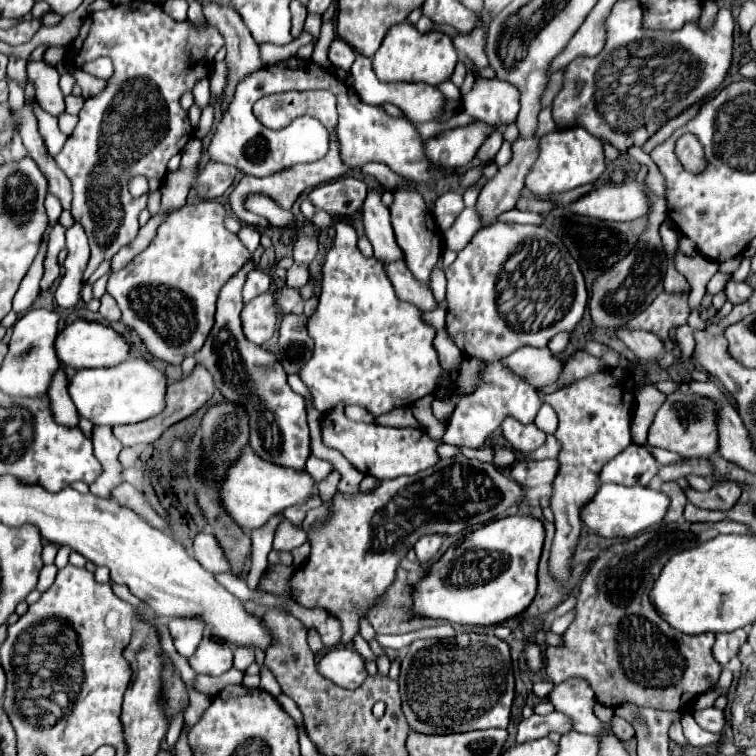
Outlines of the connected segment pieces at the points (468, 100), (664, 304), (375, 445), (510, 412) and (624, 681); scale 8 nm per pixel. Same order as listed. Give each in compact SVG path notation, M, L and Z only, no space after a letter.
M477 78L473 88L463 94L463 110L475 120L495 126L509 126L519 112L519 92L499 78Z
M659 294L649 308L645 308L639 316L635 316L627 328L643 328L649 332L659 332L663 340L667 340L667 350L675 346L671 340L669 332L677 326L687 324L689 318L689 306L687 306L687 296L671 296L671 294Z
M337 404L333 410L323 414L321 436L325 446L339 450L359 472L363 472L365 476L373 476L377 480L415 474L439 462L439 456L435 454L439 442L431 440L423 430L415 430L415 428L395 430L395 428L385 428L375 424L353 422L345 416L345 404Z
M501 360L489 362L483 366L477 390L473 394L463 396L453 412L453 418L449 420L449 426L445 430L443 442L453 444L453 446L469 446L469 448L481 448L487 436L493 434L501 422L511 416L519 420L521 424L531 424L535 420L535 414L539 412L541 406L541 396L535 386L525 382L521 376L513 374L511 370L501 366Z
M721 520L715 524L691 524L691 522L665 524L659 526L657 530L647 530L637 538L613 544L611 548L603 550L599 558L593 560L591 568L585 574L585 580L579 590L577 618L563 634L565 644L561 648L545 648L543 652L547 678L555 684L571 676L585 678L591 684L597 702L611 708L623 702L633 702L637 706L659 708L659 710L685 710L693 698L707 692L717 682L723 670L711 656L711 644L715 642L715 634L705 632L705 634L689 636L677 632L655 612L653 604L649 602L649 592L661 568L667 564L671 556L685 550L685 546L693 548L719 534L733 534L733 532L747 534L749 526L731 520Z

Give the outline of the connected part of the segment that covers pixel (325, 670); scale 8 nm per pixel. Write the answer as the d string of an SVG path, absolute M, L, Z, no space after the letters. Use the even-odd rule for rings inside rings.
M331 648L317 662L317 670L323 678L341 688L359 688L367 678L363 658L351 648Z

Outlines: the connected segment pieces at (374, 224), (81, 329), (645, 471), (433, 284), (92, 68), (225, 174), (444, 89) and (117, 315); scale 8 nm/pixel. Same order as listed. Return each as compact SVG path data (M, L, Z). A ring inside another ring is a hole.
M375 188L367 190L367 198L361 208L363 216L363 226L365 226L365 236L375 248L375 258L377 260L397 260L403 258L401 248L395 242L393 228L391 228L391 218L389 218L389 208L383 206L381 202L381 192Z
M77 320L69 324L59 336L57 336L57 356L65 366L71 368L111 368L127 360L129 356L129 340L123 338L119 332L113 328L99 324L99 322L87 322L87 320Z
M637 444L627 446L615 460L607 462L601 470L601 482L621 484L621 486L647 486L651 478L657 474L657 464L653 456Z
M435 267L430 278L430 287L438 304L446 297L446 284L445 272Z
M99 58L99 60L93 60L91 64L85 64L83 70L97 78L109 78L113 74L113 64L109 58Z
M211 160L201 174L197 176L197 184L195 190L201 198L219 198L237 178L239 170L233 166L227 166L223 162L215 162Z
M451 80L439 84L437 88L439 88L446 99L459 101L462 97L460 89L457 88Z
M105 292L103 298L101 298L101 308L99 308L99 312L101 312L109 322L121 320L121 310L119 310L115 298L113 298L111 294L107 294L107 292Z

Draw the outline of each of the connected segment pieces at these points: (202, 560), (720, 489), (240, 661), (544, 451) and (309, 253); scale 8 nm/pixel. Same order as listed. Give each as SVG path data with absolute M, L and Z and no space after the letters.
M199 532L195 536L195 542L193 542L193 552L195 552L195 558L197 562L209 570L209 572L227 572L229 570L229 564L227 564L227 558L223 556L223 550L219 550L217 546L217 540L215 536L211 536L209 532Z
M717 480L713 482L713 486L707 492L699 492L693 488L687 488L685 494L689 498L691 504L699 506L699 508L707 508L707 510L727 510L735 504L735 500L739 500L741 496L741 486L737 482L731 480Z
M239 646L235 650L235 660L233 660L235 668L239 668L239 670L245 672L253 662L255 662L255 654L253 654L253 650L249 646Z
M547 435L546 440L541 447L532 452L525 460L556 459L561 449L560 444L554 435Z
M305 224L301 234L297 236L297 240L293 242L293 260L297 264L305 264L309 266L311 260L317 256L319 250L319 242L317 242L317 230L311 224Z

